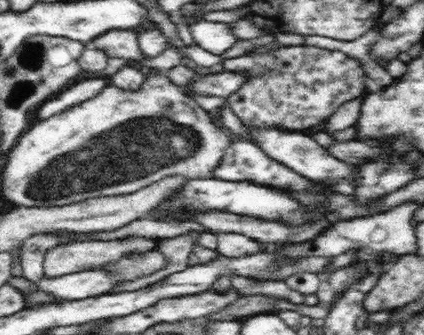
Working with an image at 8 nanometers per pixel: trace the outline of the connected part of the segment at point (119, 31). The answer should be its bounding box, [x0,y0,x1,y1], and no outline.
[88,28,142,59]

